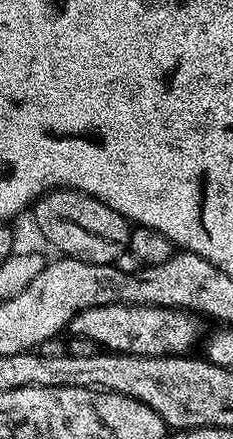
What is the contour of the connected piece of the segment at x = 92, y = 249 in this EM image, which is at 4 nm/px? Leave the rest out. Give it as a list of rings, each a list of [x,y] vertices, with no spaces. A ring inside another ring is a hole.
[[[70,188],[48,190],[34,201],[34,208],[40,234],[64,257],[94,264],[114,264],[122,252],[128,251],[132,225],[117,214],[117,210],[89,194]]]

